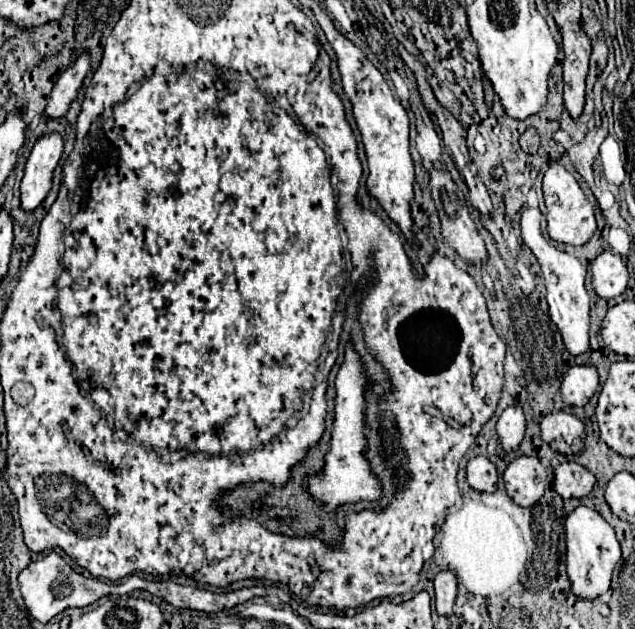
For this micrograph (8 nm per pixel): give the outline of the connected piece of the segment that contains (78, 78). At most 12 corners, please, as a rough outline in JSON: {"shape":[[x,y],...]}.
{"shape":[[82,54],[56,80],[44,116],[58,120],[68,112],[90,70]]}

